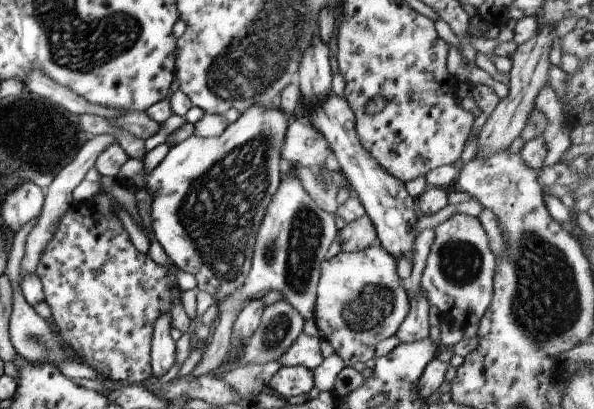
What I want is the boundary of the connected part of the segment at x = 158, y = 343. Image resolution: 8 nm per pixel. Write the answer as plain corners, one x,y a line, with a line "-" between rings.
162,313
154,321
150,347
151,379
154,380
166,373
174,364
176,353
175,342
170,337
170,314

